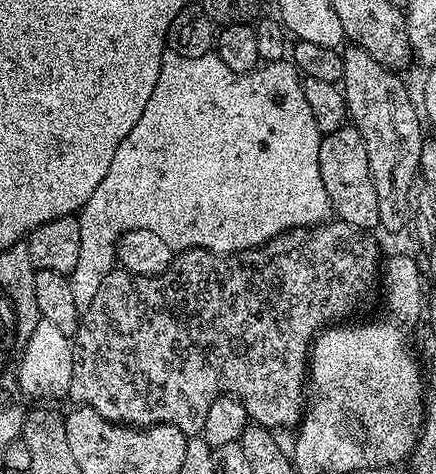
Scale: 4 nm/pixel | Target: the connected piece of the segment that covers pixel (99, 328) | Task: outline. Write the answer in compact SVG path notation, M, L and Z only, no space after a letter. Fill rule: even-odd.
M328 220L320 222L318 226L296 228L285 234L278 234L276 238L269 239L264 246L257 246L253 250L241 250L238 254L210 254L208 250L184 250L172 257L171 266L164 274L141 276L130 274L122 268L112 270L101 280L101 288L97 288L93 304L89 304L87 309L82 311L79 327L73 335L73 380L70 401L93 408L93 412L101 412L105 420L118 422L121 426L172 426L188 436L199 436L205 428L205 412L209 412L213 400L230 396L243 405L248 419L256 426L263 426L272 432L280 432L279 430L285 429L286 426L298 427L305 413L305 383L309 378L311 343L315 341L316 334L328 324L346 319L343 317L347 314L347 306L354 304L355 297L358 294L371 294L375 290L375 282L377 286L381 258L379 262L379 246L371 237L366 230L358 230L338 220Z

